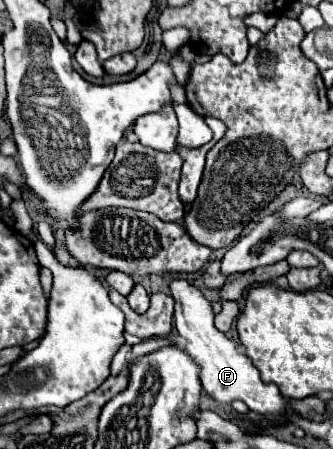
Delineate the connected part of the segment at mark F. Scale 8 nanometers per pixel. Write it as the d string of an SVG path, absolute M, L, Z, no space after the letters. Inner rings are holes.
M178 277L170 281L170 293L174 299L174 325L178 329L178 335L186 339L184 351L188 351L188 355L192 355L192 359L200 367L200 383L204 391L220 403L232 403L234 399L240 399L250 407L250 411L260 415L284 413L286 399L280 395L278 387L264 383L252 361L236 349L232 339L228 339L214 327L214 311L202 291L186 279Z

